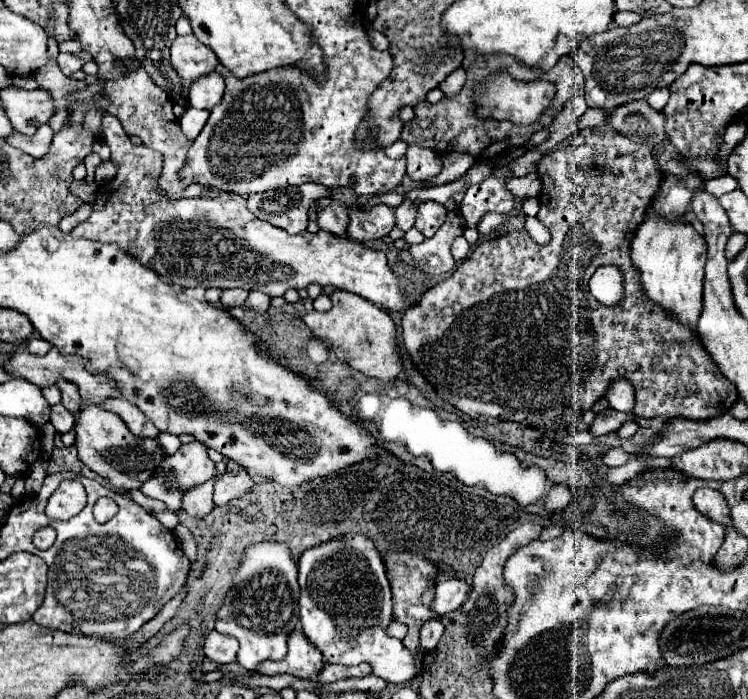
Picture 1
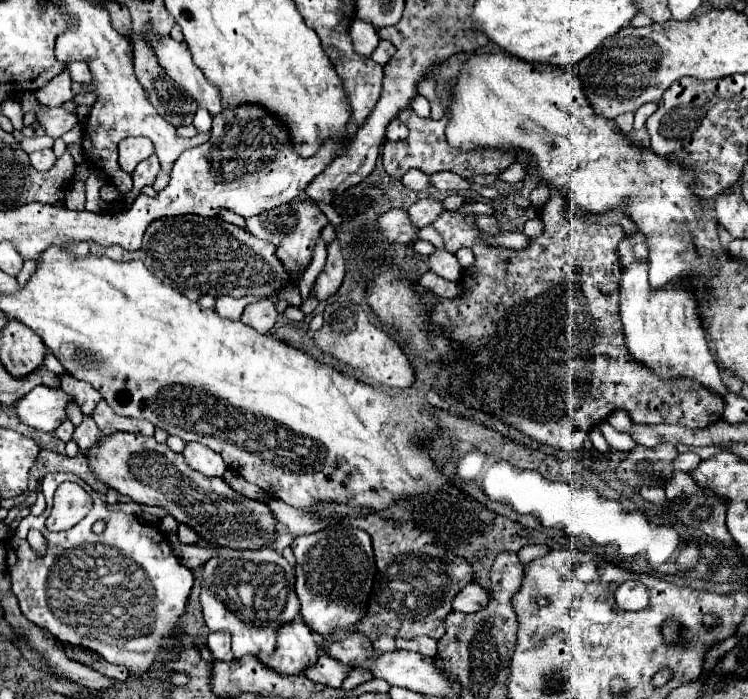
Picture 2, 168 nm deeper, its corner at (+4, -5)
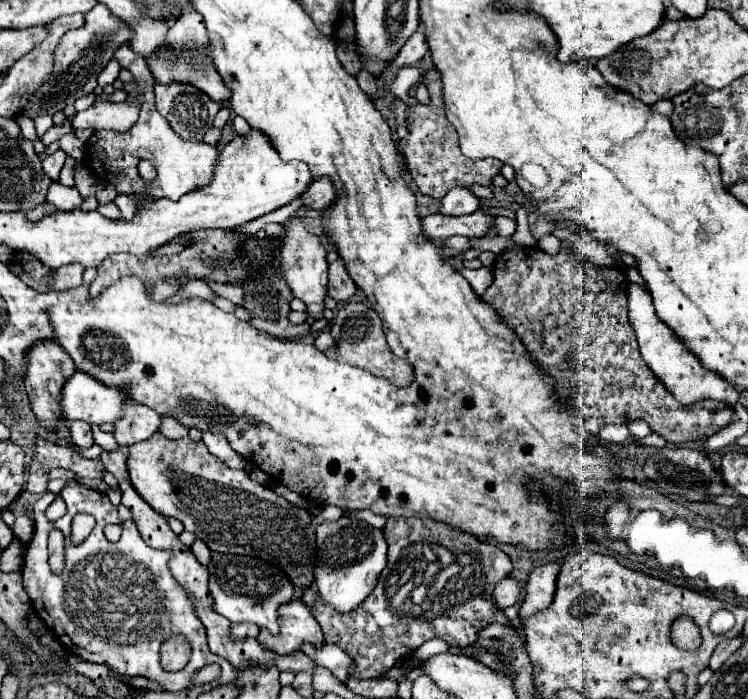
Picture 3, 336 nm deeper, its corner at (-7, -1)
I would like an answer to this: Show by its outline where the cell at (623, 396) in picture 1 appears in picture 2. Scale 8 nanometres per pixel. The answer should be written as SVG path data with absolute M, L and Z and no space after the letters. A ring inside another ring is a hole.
M612 414L612 418L608 418L608 424L616 430L616 432L630 432L632 430L632 420L628 418L628 414Z

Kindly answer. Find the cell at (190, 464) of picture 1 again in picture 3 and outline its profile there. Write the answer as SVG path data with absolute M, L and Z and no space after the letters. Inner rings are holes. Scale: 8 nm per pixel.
M203 432L203 442L207 446L207 450L215 456L221 458L221 462L225 462L229 468L245 468L245 460L243 456L239 456L227 442L227 438L223 434L213 434L213 432Z

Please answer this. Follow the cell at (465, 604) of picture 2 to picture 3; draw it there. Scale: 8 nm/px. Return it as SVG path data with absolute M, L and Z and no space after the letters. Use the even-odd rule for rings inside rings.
M503 578L501 582L495 584L493 588L493 602L499 608L507 608L513 606L519 600L519 586L513 578Z

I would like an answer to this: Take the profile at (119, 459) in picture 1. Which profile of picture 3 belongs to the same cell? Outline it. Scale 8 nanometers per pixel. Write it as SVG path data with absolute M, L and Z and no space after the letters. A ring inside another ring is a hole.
M157 432L149 440L129 446L127 470L133 488L153 510L167 518L177 518L187 532L201 538L211 550L257 556L279 566L287 576L291 576L297 598L301 596L301 590L313 582L315 530L307 528L311 524L311 514L307 510L297 510L267 486L253 482L245 470L227 468L223 462L209 454L203 442L193 442L189 436L169 440L161 432Z

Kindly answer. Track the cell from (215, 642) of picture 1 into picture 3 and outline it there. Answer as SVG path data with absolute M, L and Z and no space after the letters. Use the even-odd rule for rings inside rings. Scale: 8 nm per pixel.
M241 622L241 624L231 624L229 638L233 642L237 642L237 640L245 640L245 638L257 638L257 634L259 634L259 628L255 624Z

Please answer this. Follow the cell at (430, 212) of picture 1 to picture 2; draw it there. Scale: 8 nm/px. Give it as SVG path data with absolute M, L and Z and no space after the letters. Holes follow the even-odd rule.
M552 190L552 196L550 196L548 204L540 210L540 220L544 222L544 232L542 232L542 236L534 238L532 246L526 248L526 250L508 250L508 248L488 246L482 240L484 232L480 232L476 228L476 218L472 214L462 216L458 210L440 214L440 218L436 218L436 222L432 224L442 234L448 252L456 252L458 248L470 248L476 256L474 266L466 268L464 274L462 274L462 286L466 288L466 294L460 296L460 298L454 298L454 300L440 298L438 304L434 306L432 322L442 326L444 332L450 338L454 338L466 350L466 354L470 354L470 350L472 350L472 354L474 354L472 366L470 366L470 360L466 360L466 364L474 374L472 386L478 386L476 394L482 398L482 410L490 412L494 418L502 420L508 426L518 428L526 436L542 442L546 446L554 446L554 448L560 448L560 450L570 450L570 452L580 450L586 436L588 436L588 432L596 424L606 420L616 410L626 410L630 414L632 422L636 422L636 424L680 424L680 426L686 426L686 428L704 428L704 426L710 426L710 424L722 420L724 400L720 396L712 394L710 390L706 390L704 386L700 386L698 382L692 382L692 380L664 380L664 378L656 376L650 368L646 368L644 364L630 358L630 352L624 346L622 322L620 322L620 316L618 316L618 284L616 284L616 282L620 282L620 274L622 274L620 258L618 258L616 252L618 252L618 242L624 238L624 232L622 232L620 226L606 226L604 228L600 224L586 224L586 222L580 222L580 220L572 222L564 216L566 206L570 206L570 202L566 198L560 198L558 190Z

